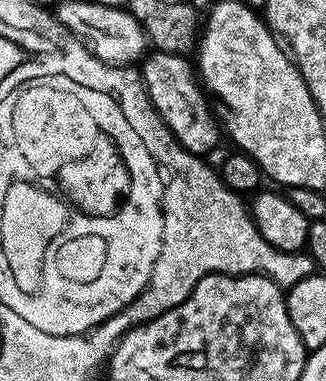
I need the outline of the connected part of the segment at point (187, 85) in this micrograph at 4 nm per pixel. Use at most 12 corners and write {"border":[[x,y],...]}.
{"border":[[154,52],[139,72],[155,111],[189,153],[219,122],[190,58]]}

